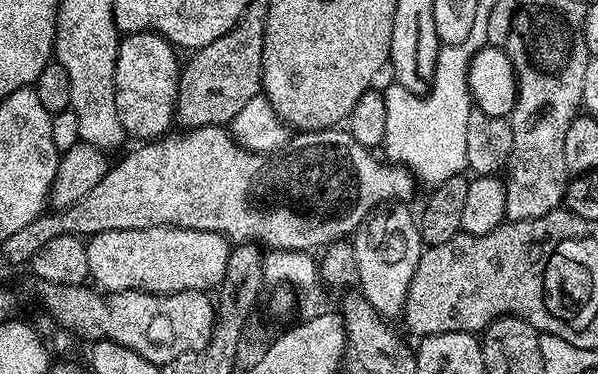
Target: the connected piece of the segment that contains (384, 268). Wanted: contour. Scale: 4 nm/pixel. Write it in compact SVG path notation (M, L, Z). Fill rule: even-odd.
M383 205L371 214L370 218L354 232L352 242L358 266L357 286L383 317L401 316L406 309L406 290L420 261L424 244L418 231L416 215L406 205Z

